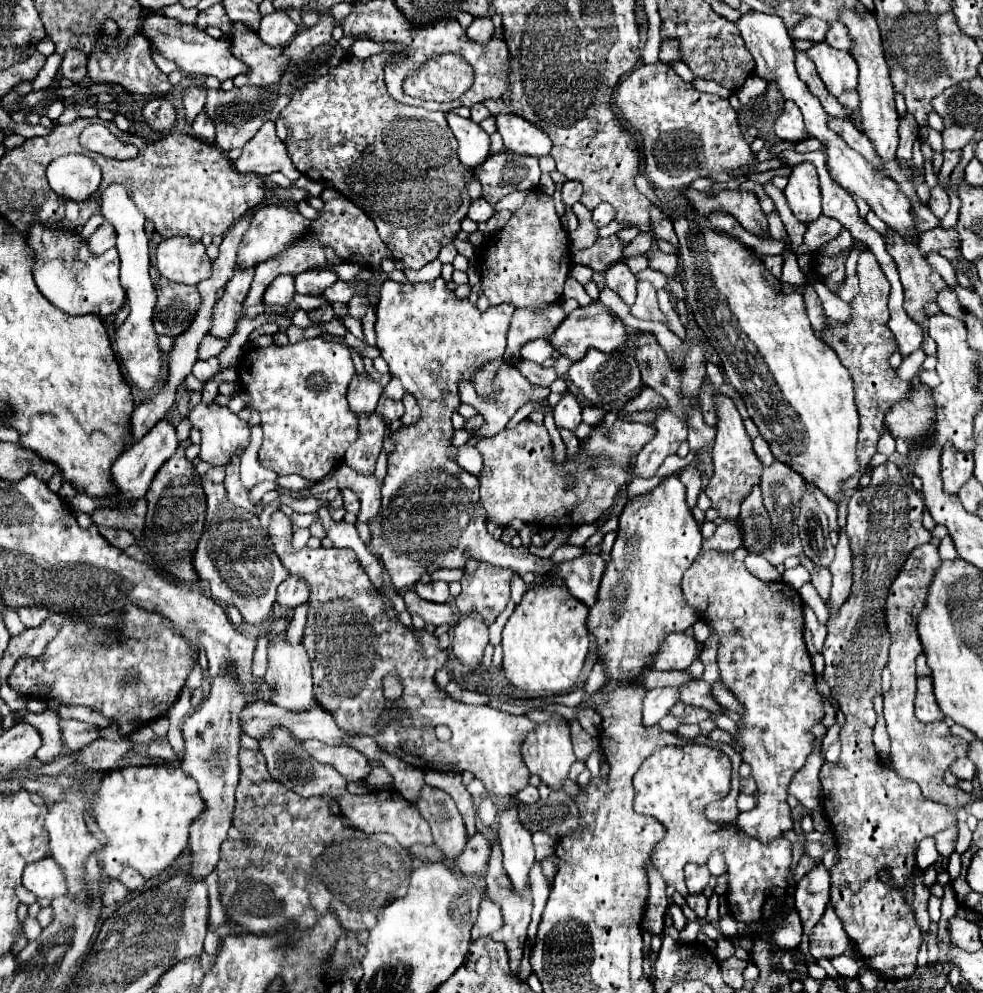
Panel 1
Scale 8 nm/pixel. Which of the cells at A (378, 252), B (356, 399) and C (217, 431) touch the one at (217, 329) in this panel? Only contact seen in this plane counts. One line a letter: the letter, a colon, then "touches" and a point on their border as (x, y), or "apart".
A: touches (248, 290)
B: apart
C: apart

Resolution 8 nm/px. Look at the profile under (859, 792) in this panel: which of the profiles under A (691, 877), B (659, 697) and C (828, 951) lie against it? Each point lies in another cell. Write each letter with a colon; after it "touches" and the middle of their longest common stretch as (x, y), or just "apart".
A: apart
B: apart
C: touches (840, 921)

